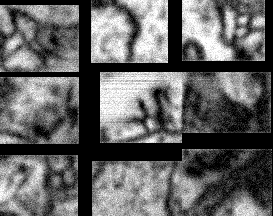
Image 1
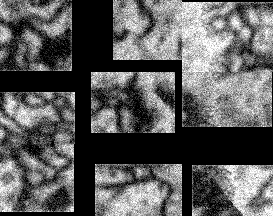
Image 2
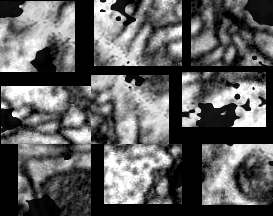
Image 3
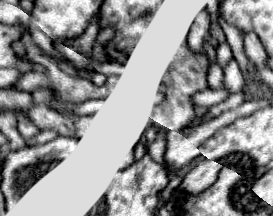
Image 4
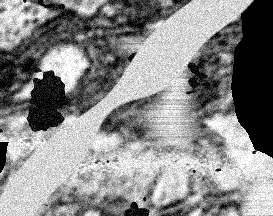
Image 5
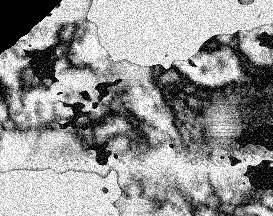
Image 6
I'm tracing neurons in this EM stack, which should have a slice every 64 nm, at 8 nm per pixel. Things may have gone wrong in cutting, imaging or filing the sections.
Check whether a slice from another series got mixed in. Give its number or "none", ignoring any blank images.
5

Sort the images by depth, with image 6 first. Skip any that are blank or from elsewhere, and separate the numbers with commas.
6, 1, 2, 4, 3

